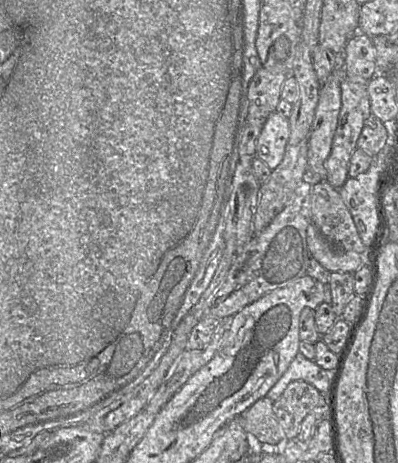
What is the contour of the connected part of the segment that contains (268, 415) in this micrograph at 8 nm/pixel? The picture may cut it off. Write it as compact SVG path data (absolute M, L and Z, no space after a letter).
M267 397L257 400L241 417L246 433L254 435L260 442L277 445L288 441L274 412L273 401Z

